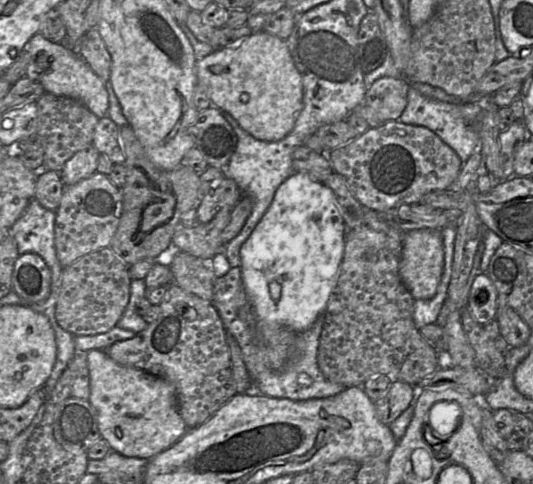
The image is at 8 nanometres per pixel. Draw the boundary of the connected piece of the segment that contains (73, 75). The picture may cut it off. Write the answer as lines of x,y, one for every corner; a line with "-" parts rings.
35,34
25,45
30,54
26,77
39,82
45,93
76,99
84,104
99,119
106,116
109,97
104,82
88,64
63,43
54,43
41,34

